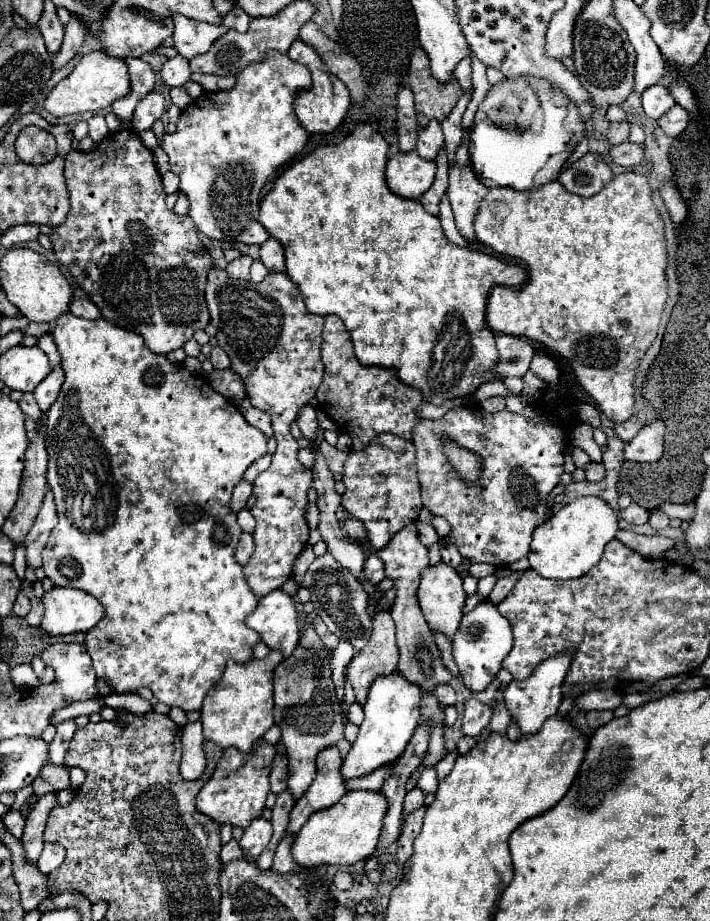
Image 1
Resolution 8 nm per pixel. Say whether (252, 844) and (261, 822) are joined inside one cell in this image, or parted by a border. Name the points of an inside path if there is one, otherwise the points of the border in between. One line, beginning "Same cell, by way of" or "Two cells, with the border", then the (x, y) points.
Same cell, by way of (251, 832)

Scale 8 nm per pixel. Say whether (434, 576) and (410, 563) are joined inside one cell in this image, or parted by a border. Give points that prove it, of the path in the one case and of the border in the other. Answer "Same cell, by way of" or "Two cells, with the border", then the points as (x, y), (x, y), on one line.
Two cells, with the border (430, 566), (423, 571), (417, 597), (421, 611), (423, 611), (429, 627), (434, 632)

